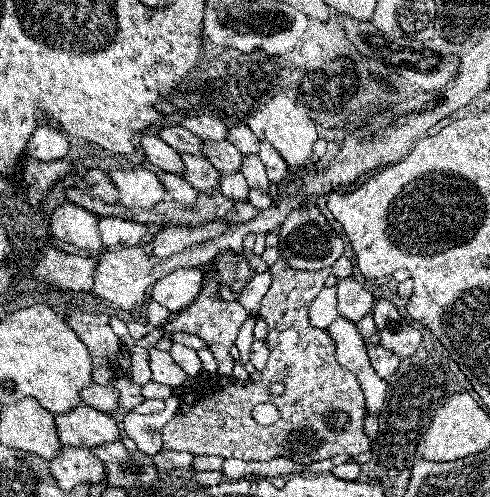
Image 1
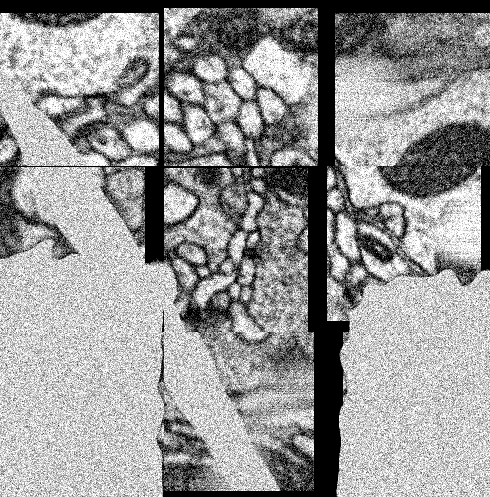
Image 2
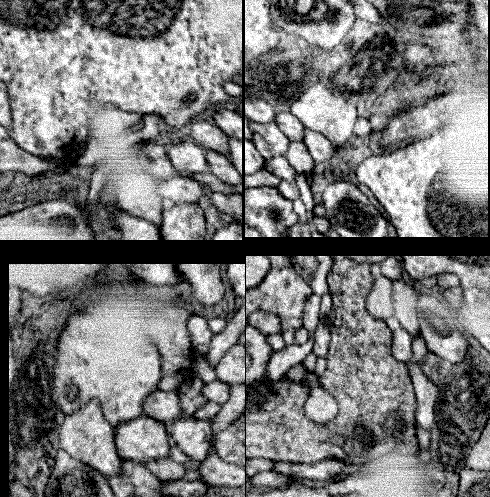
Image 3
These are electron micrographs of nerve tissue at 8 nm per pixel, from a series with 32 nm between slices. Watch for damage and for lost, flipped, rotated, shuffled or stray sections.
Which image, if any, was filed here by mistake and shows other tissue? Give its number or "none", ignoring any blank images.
none

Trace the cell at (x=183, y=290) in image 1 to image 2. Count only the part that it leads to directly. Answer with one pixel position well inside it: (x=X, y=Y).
(x=172, y=205)

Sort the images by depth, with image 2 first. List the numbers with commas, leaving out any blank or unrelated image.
2, 3, 1

